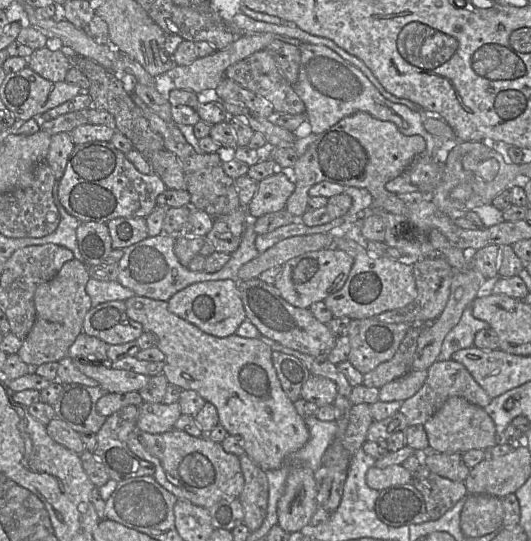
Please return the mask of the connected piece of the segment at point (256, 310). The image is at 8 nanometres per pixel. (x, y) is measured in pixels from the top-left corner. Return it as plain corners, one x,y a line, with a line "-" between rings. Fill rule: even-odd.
258,278
238,281
238,289
244,305
246,318
267,338
275,342
313,356
319,361
327,361
327,357
335,347
335,336
326,324
317,320
309,309
295,307
288,303
279,290

